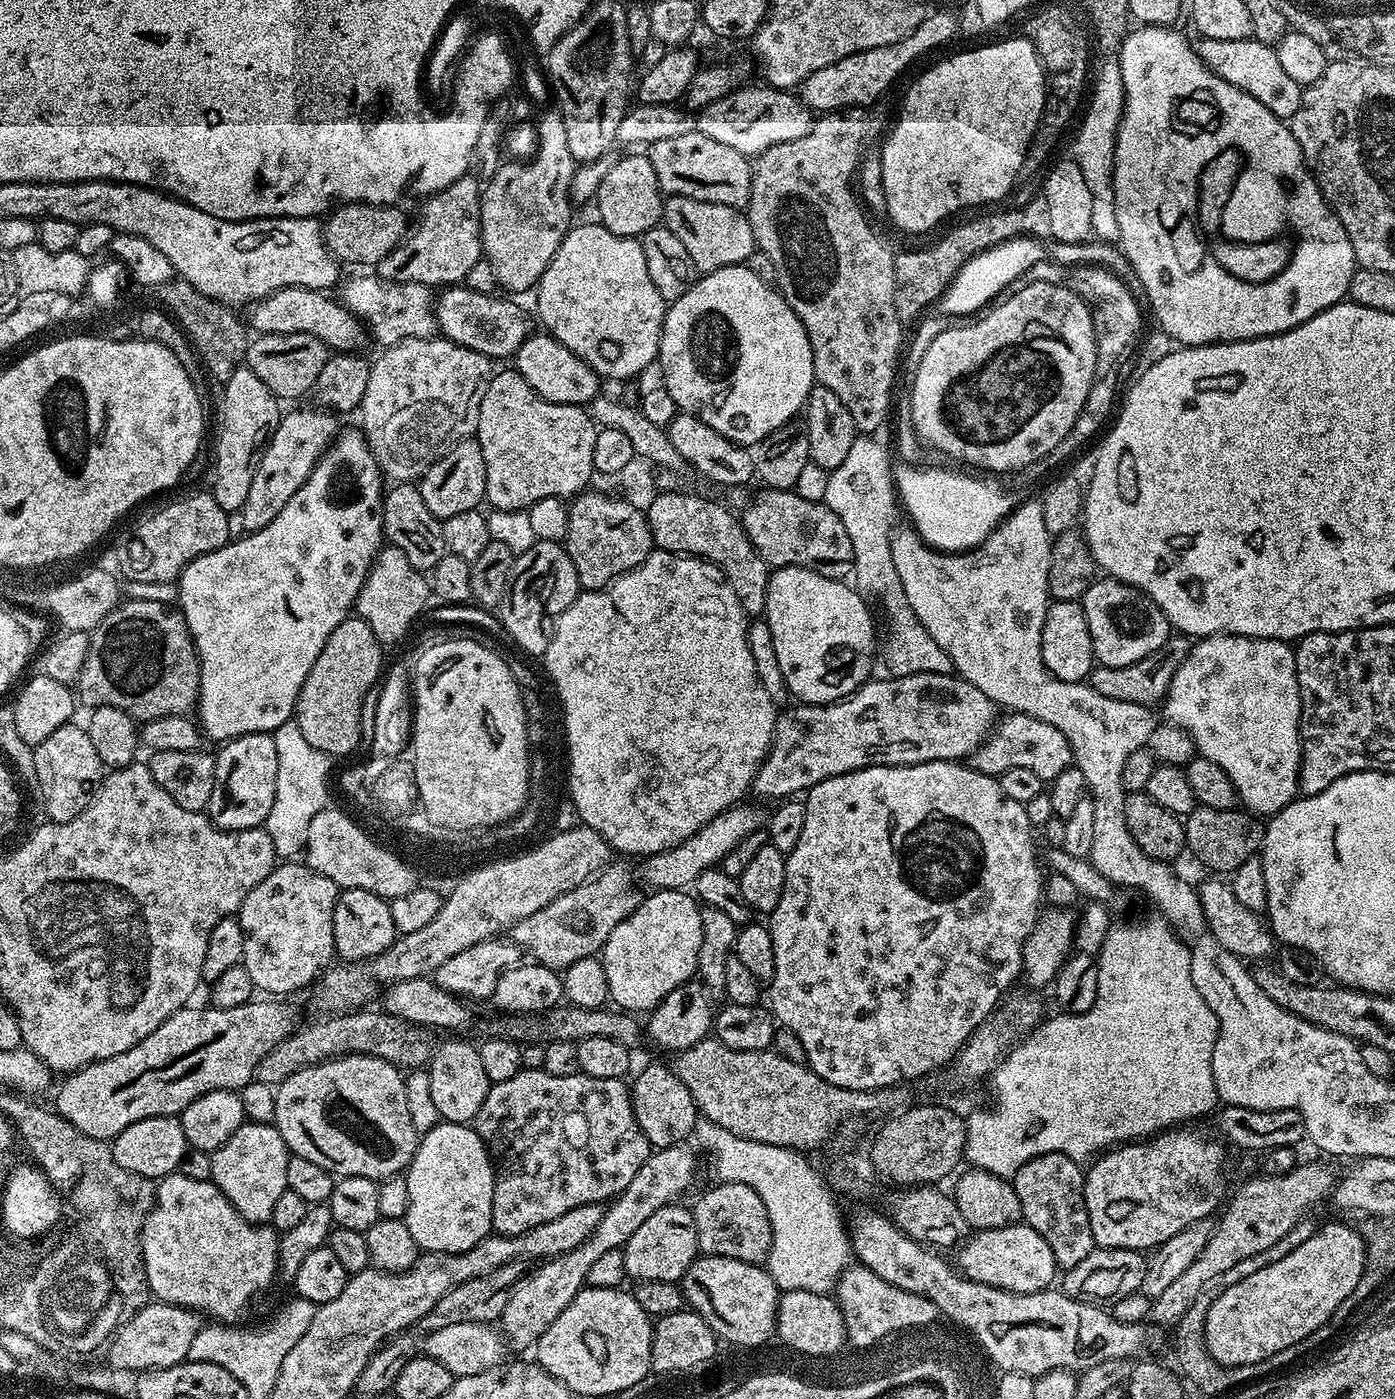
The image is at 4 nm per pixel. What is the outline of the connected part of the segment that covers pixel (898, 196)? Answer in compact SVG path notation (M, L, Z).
M1031 39L1004 40L1001 44L988 44L985 48L976 48L973 52L960 52L949 60L933 66L929 72L924 72L916 80L916 85L904 96L904 109L884 144L884 149L878 152L882 166L882 182L885 188L886 215L904 232L928 232L939 220L947 218L951 212L959 208L968 208L971 204L988 204L991 200L1000 200L1012 188L1016 175L1021 175L1023 158L1027 153L1028 145L1032 143L1032 135L1036 132L1036 125L1044 112L1046 99L1046 73L1040 56Z

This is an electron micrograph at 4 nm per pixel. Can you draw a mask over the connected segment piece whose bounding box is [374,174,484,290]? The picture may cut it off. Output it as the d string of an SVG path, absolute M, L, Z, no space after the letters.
M465 174L446 190L427 197L421 203L420 229L405 236L393 252L375 264L375 275L389 284L425 284L433 290L459 285L484 251L480 237L481 195L481 181Z

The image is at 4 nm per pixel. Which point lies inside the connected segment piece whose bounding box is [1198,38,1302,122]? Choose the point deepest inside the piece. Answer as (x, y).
(1253, 66)

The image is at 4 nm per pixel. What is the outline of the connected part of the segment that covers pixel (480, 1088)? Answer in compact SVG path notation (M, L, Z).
M468 1040L437 1043L426 1070L430 1074L430 1095L441 1121L446 1124L471 1125L475 1121L478 1110L482 1110L482 1102L486 1102L486 1094L490 1087L486 1078L486 1069L482 1067L479 1047Z

